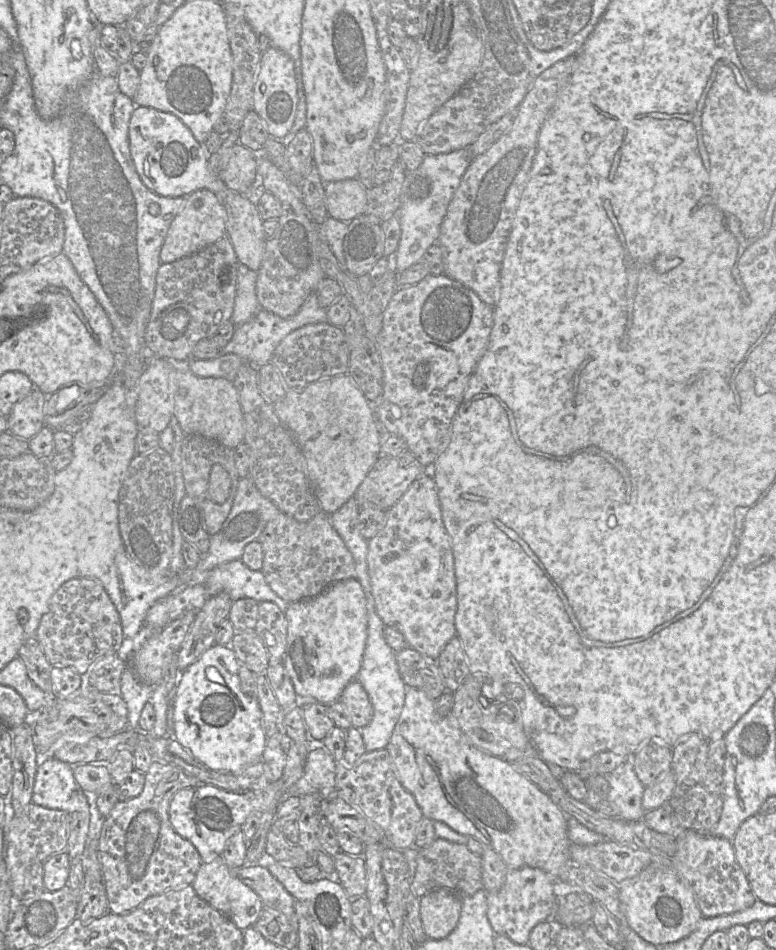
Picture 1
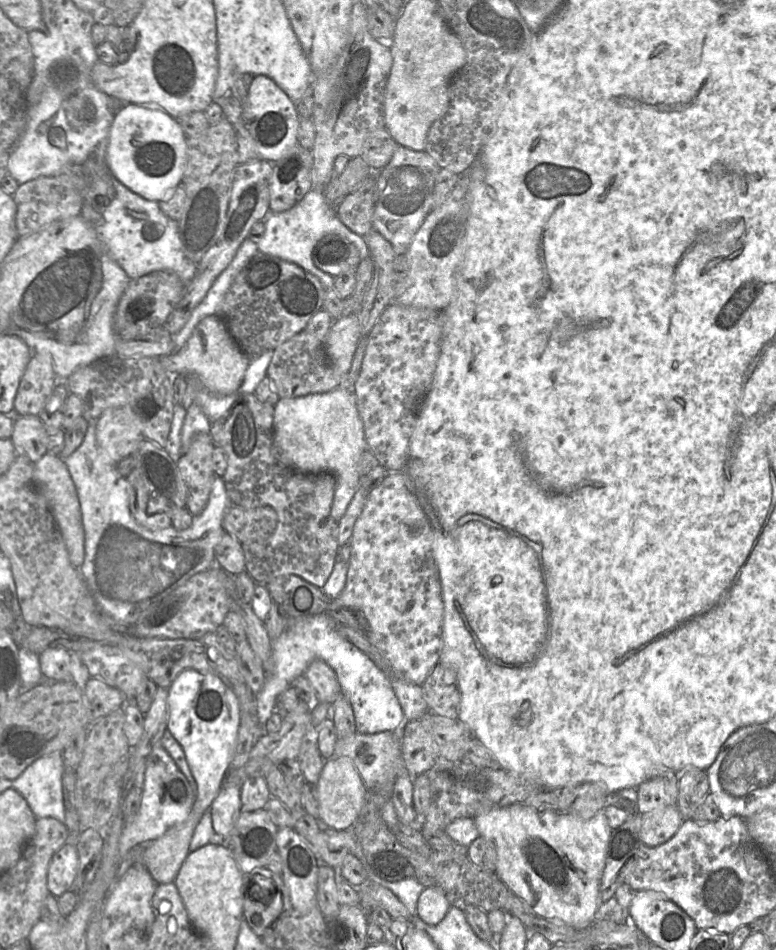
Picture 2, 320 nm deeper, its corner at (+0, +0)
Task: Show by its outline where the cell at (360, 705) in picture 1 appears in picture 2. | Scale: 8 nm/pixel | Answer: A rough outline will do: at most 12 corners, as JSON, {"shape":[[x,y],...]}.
{"shape":[[312,661],[303,674],[319,702],[332,705],[342,694],[333,669]]}

